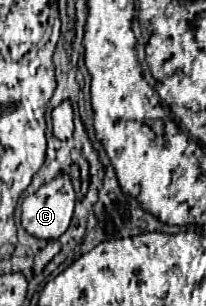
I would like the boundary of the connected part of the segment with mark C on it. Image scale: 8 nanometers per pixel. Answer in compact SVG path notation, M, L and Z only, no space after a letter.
M61 175L45 183L35 195L23 199L21 225L37 239L59 239L71 221L75 207L75 191L71 181Z

